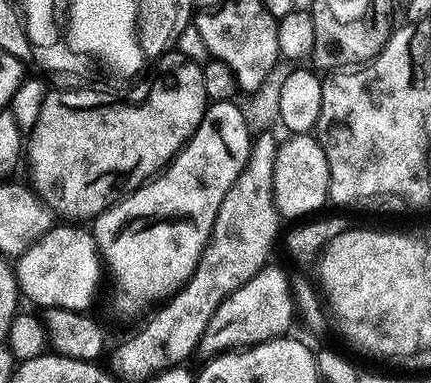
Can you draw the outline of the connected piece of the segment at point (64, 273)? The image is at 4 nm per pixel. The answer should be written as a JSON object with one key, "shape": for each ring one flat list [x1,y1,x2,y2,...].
{"shape":[[55,224,43,238,36,240,16,259,16,277,21,297,35,302,38,308,58,306,62,310,89,311,90,301,98,288,98,277,104,274,100,265,98,245,94,243,94,235,89,229,81,230,78,224]]}

